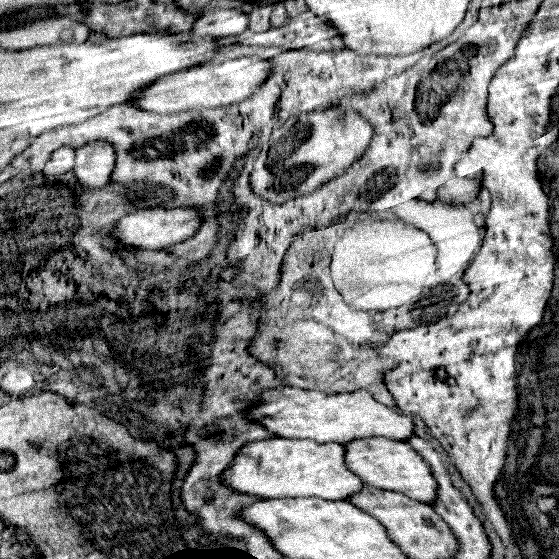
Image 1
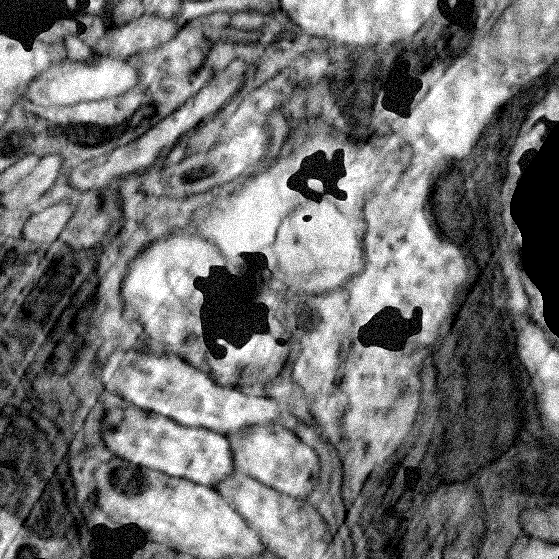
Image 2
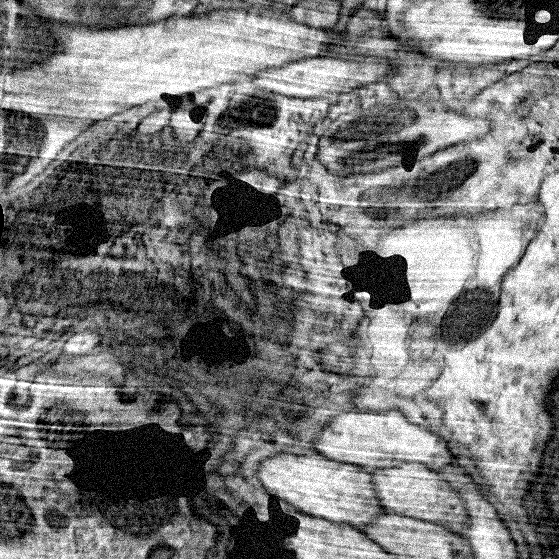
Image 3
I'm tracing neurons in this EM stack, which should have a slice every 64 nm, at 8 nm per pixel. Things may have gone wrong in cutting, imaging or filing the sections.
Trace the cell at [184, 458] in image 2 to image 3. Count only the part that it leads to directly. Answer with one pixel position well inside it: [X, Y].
[325, 489]

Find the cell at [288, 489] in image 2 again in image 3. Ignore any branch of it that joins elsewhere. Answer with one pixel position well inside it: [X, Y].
[408, 490]

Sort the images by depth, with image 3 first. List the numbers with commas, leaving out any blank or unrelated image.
3, 1, 2

